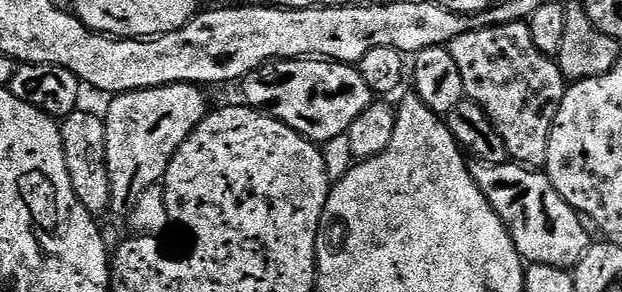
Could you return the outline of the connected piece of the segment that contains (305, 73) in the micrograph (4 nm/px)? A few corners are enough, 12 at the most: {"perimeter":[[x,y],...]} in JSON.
{"perimeter":[[266,62],[243,101],[317,144],[374,101],[355,65]]}

